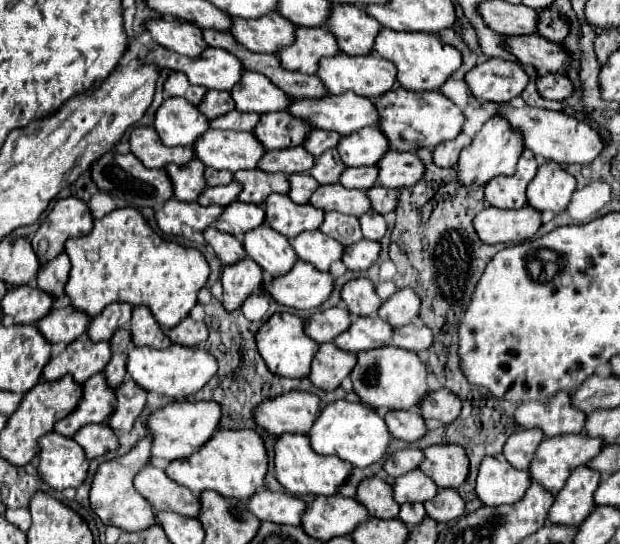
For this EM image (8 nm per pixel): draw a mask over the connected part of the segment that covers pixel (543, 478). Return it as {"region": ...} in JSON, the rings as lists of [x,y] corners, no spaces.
{"region":[[[565,434],[565,436],[545,438],[539,444],[535,458],[531,460],[531,466],[529,466],[531,482],[537,482],[547,492],[557,494],[563,488],[563,484],[567,482],[571,470],[575,470],[577,466],[585,466],[591,458],[595,458],[601,452],[601,446],[603,446],[601,438],[587,438],[587,436],[581,436],[581,434]]]}

